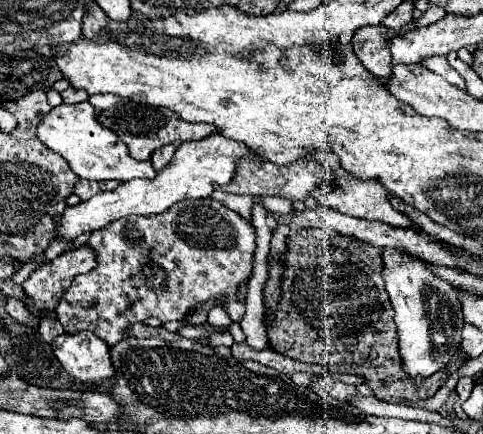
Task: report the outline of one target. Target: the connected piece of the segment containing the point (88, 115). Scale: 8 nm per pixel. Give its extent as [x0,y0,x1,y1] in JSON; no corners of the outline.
[37,101,155,181]

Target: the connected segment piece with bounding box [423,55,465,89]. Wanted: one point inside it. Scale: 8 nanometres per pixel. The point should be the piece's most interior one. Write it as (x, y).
(438, 64)

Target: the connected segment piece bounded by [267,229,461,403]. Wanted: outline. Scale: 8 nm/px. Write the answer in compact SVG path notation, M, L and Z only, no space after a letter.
M299 229L289 235L285 251L285 275L283 275L283 297L279 303L277 319L269 325L269 345L295 361L317 363L327 367L331 373L351 373L367 379L367 385L375 391L379 401L405 403L429 399L437 393L441 381L445 381L461 363L449 363L447 371L439 371L425 379L415 391L413 381L403 371L403 361L397 349L397 329L387 323L387 295L381 279L381 249L363 243L355 245L355 239L339 235L331 229Z

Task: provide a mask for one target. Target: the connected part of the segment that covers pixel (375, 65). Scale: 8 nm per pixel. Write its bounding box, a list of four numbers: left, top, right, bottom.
[353,23,391,83]

